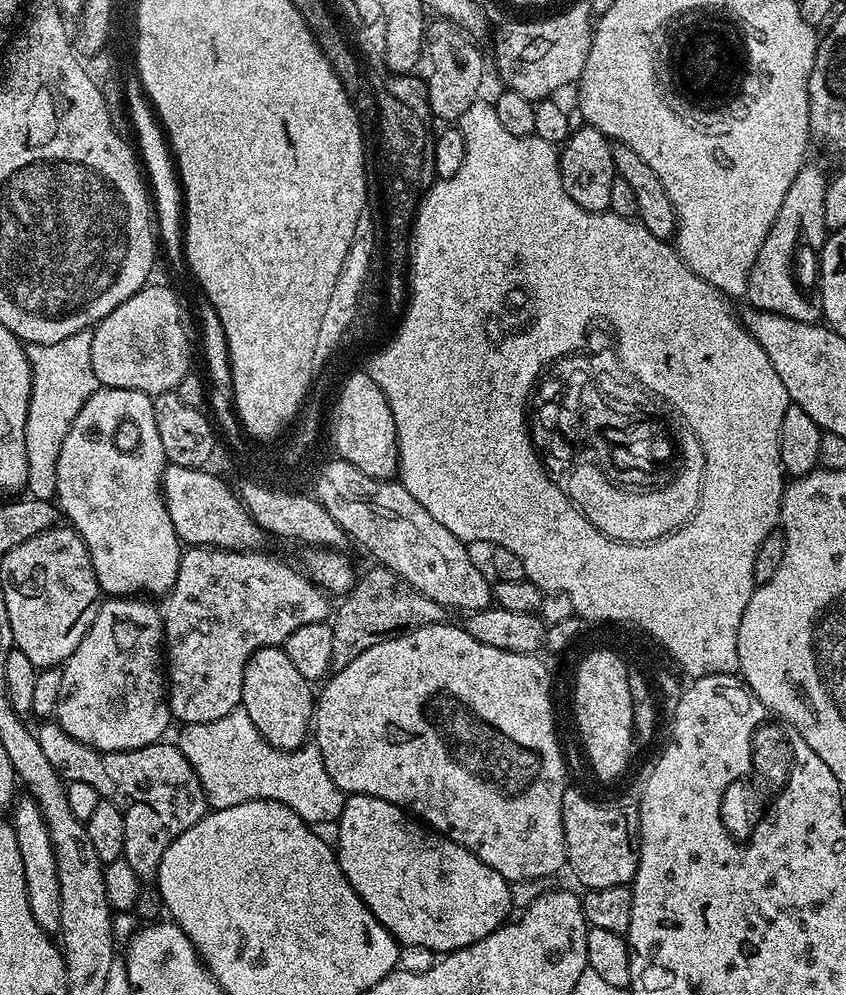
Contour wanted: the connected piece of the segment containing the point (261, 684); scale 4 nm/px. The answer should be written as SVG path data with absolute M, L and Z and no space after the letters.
M283 647L260 648L246 662L246 674L242 678L241 705L250 714L250 722L258 726L262 738L283 752L299 748L309 739L314 724L314 688L302 674L298 674L294 662L286 658Z

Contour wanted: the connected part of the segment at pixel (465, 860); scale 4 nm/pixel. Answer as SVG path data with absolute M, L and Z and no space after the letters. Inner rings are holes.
M349 795L339 822L334 851L336 861L342 866L342 874L346 874L346 882L350 882L374 918L378 918L397 944L405 949L429 948L435 954L447 954L457 948L469 948L509 919L508 912L513 911L509 881L504 880L498 870L490 870L490 866L470 850L458 846L448 836L441 836L404 809L382 798Z

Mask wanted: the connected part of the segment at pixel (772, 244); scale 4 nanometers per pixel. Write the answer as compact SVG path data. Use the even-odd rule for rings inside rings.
M812 162L804 163L794 182L790 182L790 190L786 190L786 198L782 198L778 218L774 218L774 226L770 226L770 234L766 234L766 242L762 242L758 258L754 258L754 266L750 266L746 300L751 307L763 312L782 314L786 318L794 318L807 324L815 324L821 319L821 309L804 297L804 292L792 273L792 255L796 252L796 243L799 242L804 228L824 228L826 214L822 206L826 202L828 182L829 177L824 176L823 170Z

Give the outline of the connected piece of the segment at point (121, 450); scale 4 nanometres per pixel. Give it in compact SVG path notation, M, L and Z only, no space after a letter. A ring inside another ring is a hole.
M97 387L94 394L78 410L78 418L70 426L66 438L62 442L62 450L58 454L58 486L56 487L55 503L69 525L76 529L76 532L84 539L86 550L90 554L90 562L94 574L98 578L98 586L105 597L127 596L129 598L139 597L147 594L149 597L163 597L174 586L174 578L178 578L178 566L180 565L180 553L182 542L176 536L174 522L170 522L170 514L164 505L164 493L160 490L160 477L163 476L166 467L162 442L158 439L158 426L154 423L154 406L152 397L146 392L138 390L126 390L125 388Z

